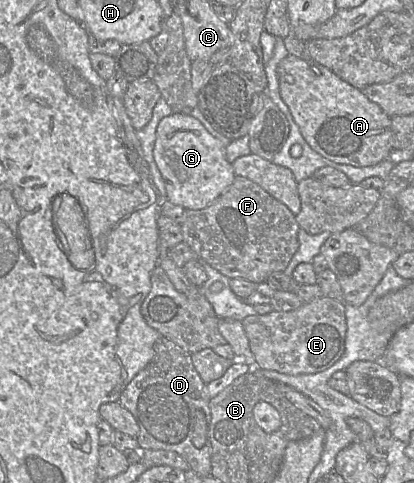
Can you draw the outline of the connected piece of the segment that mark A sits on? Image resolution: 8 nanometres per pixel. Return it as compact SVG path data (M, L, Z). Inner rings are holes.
M289 54L278 65L280 95L310 147L323 157L340 164L355 167L376 165L393 152L392 117L360 90L342 80L327 67L313 59L304 60Z

